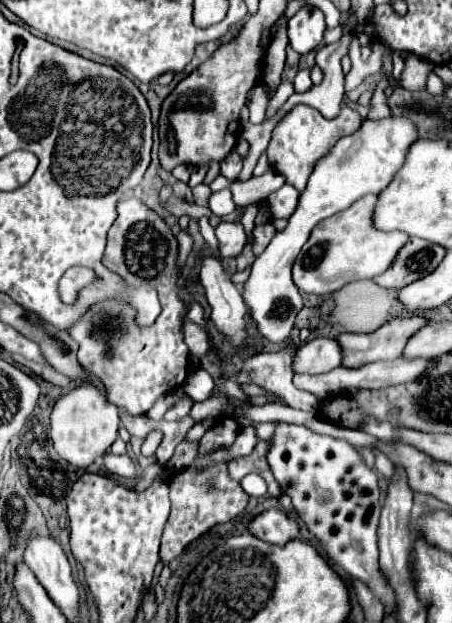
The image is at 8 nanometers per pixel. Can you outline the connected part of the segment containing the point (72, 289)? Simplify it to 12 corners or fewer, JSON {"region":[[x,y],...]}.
{"region":[[69,268],[59,282],[63,302],[75,302],[77,292],[95,274],[89,268]]}

